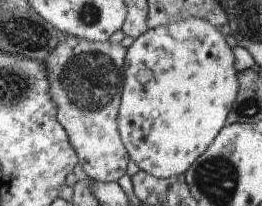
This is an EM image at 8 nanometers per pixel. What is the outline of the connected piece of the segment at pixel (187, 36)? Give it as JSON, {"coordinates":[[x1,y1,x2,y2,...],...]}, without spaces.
{"coordinates":[[208,17,187,19,149,29,127,48,124,65,123,98,119,112,119,129,128,152,140,170,159,179,184,175,211,147,212,140,226,122,226,114,236,98,238,78,234,56,226,44,221,29]]}

